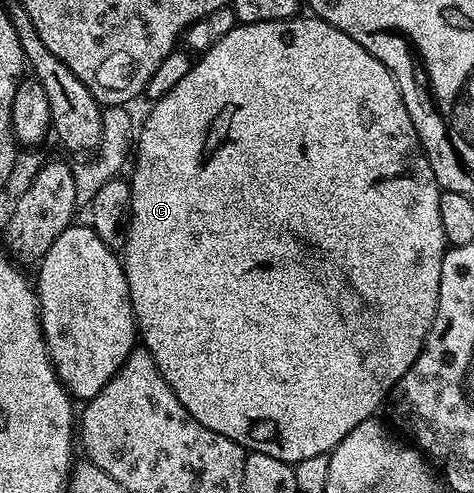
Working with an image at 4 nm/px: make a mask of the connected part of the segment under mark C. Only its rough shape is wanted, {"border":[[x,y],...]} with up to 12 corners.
{"border":[[239,23],[150,104],[123,272],[205,429],[292,465],[435,320],[381,58]]}

